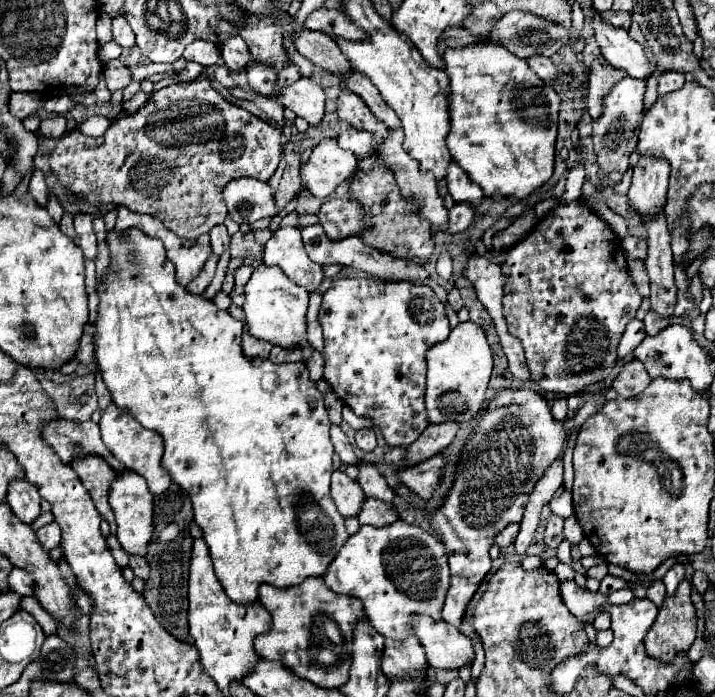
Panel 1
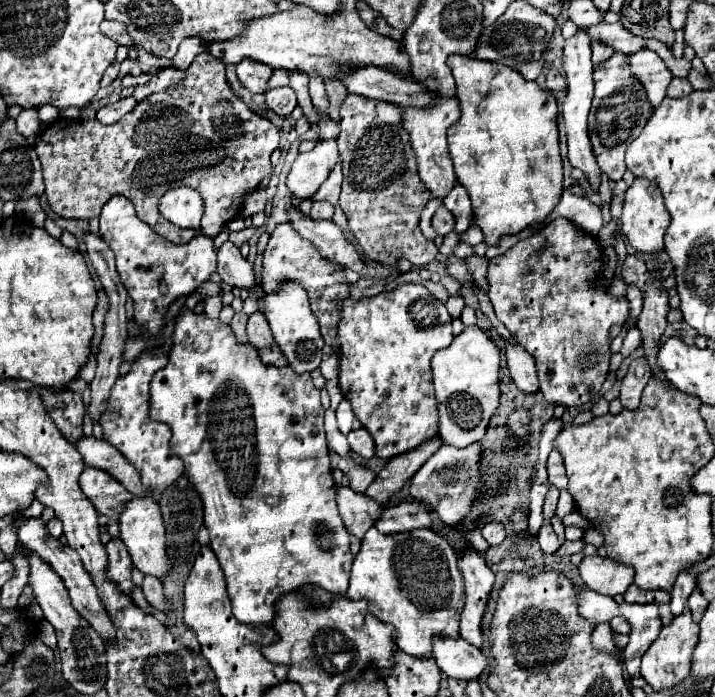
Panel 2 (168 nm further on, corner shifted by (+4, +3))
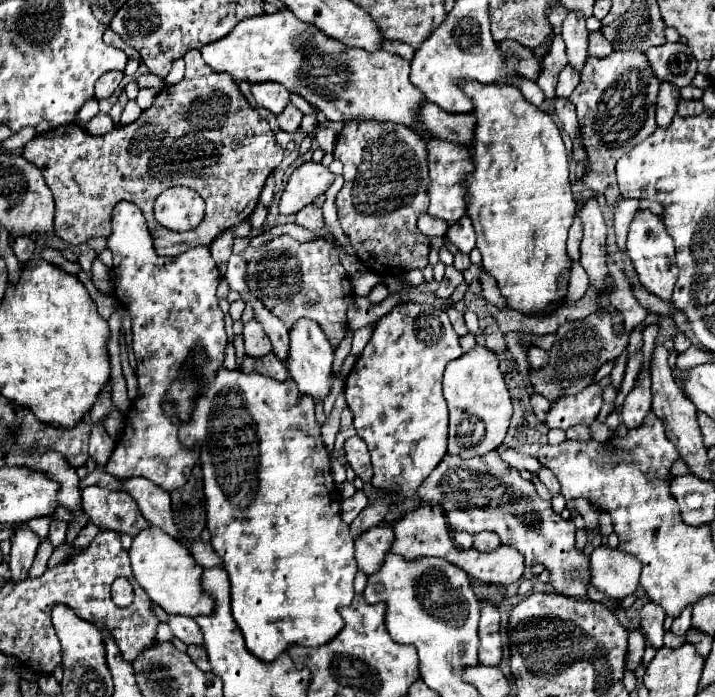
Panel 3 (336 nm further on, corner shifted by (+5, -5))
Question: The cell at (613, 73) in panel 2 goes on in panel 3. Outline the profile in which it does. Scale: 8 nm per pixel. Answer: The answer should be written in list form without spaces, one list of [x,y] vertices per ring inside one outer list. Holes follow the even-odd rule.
[[[615,50],[605,58],[589,56],[585,70],[581,72],[581,82],[571,94],[571,102],[577,106],[583,144],[591,160],[589,172],[583,176],[583,182],[593,192],[603,194],[609,206],[615,206],[615,202],[621,198],[615,176],[615,162],[657,128],[657,88],[659,78],[651,72],[643,52]]]

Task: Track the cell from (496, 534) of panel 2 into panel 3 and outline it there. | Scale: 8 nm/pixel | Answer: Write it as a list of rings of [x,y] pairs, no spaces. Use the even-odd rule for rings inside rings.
[[[479,532],[475,534],[475,542],[473,548],[479,552],[489,552],[489,550],[497,550],[501,546],[501,540],[495,532]]]

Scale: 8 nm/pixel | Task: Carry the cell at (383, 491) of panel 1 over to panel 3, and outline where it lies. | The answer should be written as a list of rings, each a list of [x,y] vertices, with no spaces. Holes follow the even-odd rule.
[[[357,490],[351,498],[343,500],[343,508],[341,508],[341,516],[347,524],[351,524],[355,520],[355,516],[367,506],[367,494],[363,490]]]

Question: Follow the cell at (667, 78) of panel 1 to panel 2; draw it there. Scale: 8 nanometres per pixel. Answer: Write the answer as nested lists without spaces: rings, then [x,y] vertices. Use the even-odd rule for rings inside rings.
[[[674,78],[668,86],[668,96],[670,98],[680,98],[680,96],[686,96],[690,92],[694,92],[692,84],[688,80],[682,80],[682,78]]]

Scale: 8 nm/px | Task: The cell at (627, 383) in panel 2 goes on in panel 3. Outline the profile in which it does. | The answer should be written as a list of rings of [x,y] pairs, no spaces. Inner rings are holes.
[[[637,382],[623,402],[623,412],[621,412],[623,424],[627,428],[637,428],[643,422],[649,408],[651,408],[651,390]]]

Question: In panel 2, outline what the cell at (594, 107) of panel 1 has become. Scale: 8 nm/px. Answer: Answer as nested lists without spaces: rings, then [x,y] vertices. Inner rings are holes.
[[[594,40],[594,42],[591,43],[591,50],[592,63],[594,66],[598,65],[598,62],[604,62],[615,52],[611,46],[602,44],[602,42],[598,42],[598,40]]]

